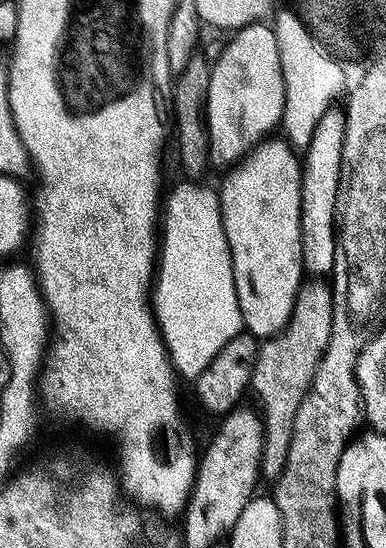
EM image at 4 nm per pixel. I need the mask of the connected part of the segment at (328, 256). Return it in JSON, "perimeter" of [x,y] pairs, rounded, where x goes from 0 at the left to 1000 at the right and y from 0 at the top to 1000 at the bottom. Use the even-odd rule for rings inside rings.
{"perimeter":[[[863,193],[832,215],[793,266],[780,292],[780,471],[785,495],[806,507],[855,505],[868,484],[868,385],[883,325],[883,281],[894,266],[899,206],[886,195]]]}

